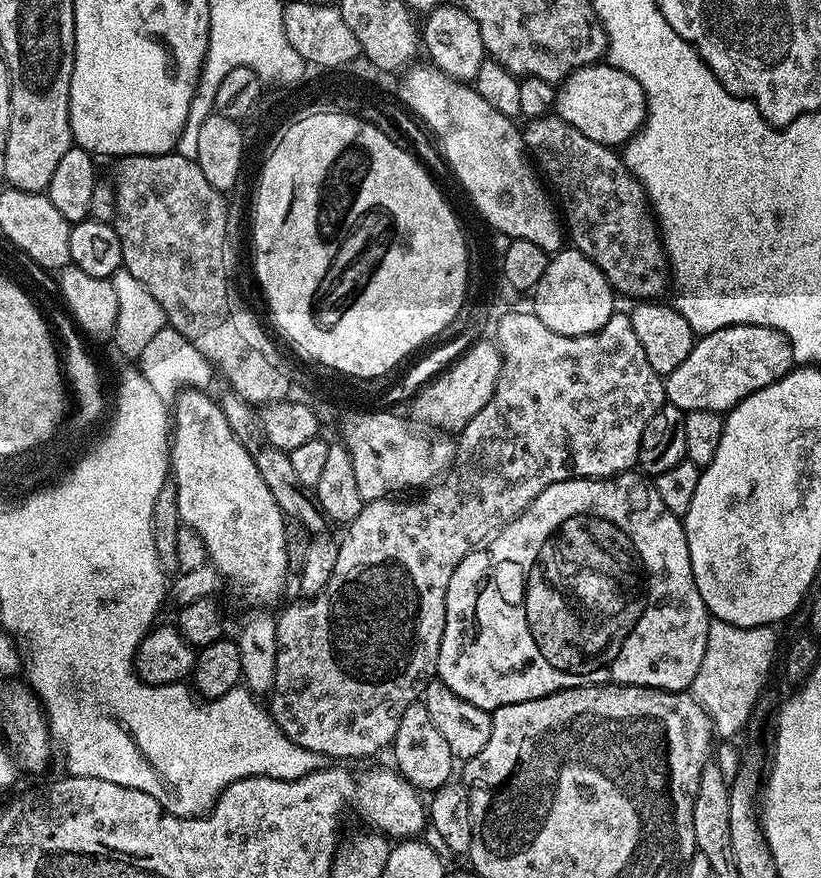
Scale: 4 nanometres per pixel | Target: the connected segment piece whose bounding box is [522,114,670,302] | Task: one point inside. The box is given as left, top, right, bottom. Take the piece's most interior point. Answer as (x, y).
(605, 209)

